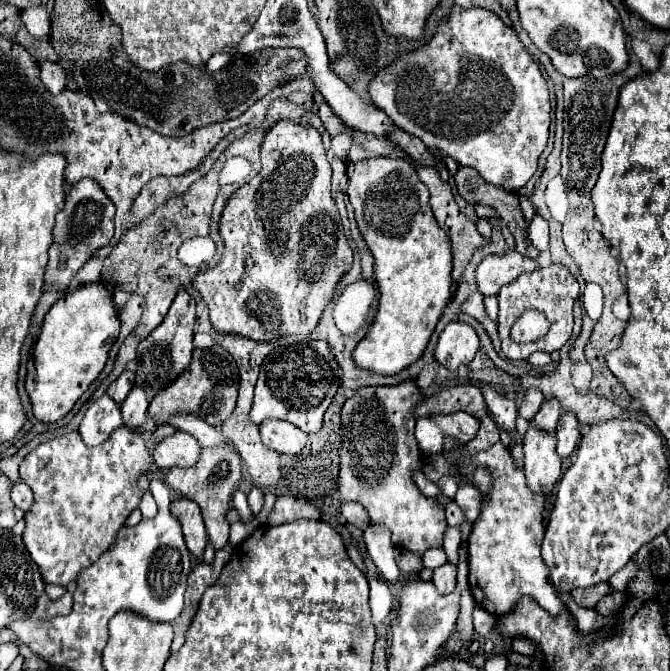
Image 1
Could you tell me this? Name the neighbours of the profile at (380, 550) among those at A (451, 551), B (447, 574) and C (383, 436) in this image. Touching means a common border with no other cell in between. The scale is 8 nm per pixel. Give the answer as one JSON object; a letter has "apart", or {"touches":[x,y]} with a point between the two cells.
{"A":"apart","B":"apart","C":{"touches":[388,531]}}

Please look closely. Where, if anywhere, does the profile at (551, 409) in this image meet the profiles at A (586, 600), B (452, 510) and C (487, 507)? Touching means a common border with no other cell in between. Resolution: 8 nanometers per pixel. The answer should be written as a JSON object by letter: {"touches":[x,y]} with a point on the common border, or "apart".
{"A":"apart","B":"apart","C":"apart"}

